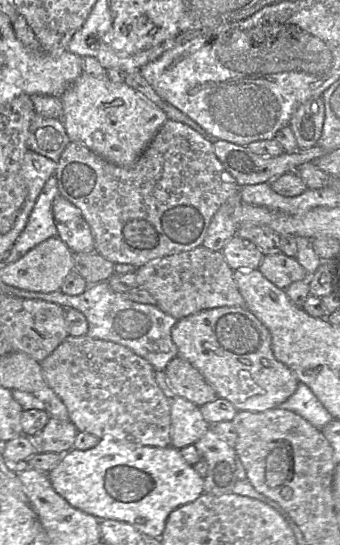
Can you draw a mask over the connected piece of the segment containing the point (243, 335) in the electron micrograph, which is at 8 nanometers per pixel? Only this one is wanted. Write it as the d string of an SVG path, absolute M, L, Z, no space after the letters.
M246 307L206 309L179 319L171 330L178 356L191 363L215 390L238 411L262 412L277 408L294 394L297 375L278 361L265 325Z

